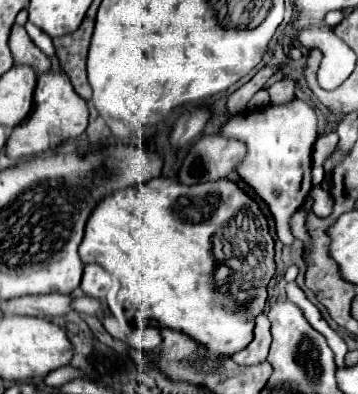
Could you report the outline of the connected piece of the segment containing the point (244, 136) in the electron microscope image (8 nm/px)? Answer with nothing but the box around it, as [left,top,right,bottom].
[223,98,319,246]

